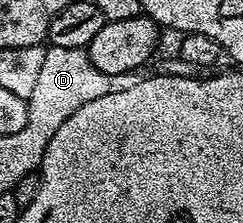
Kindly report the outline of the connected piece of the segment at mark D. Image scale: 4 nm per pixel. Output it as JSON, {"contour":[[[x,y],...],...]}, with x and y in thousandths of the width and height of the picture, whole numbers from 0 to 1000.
{"contour":[[[193,211],[181,278],[148,359],[132,430],[111,439],[111,556],[91,574],[115,592],[115,628],[181,646],[181,628],[222,619],[255,547],[272,547],[309,498],[399,439],[420,439],[461,404],[461,350],[420,332],[362,260],[358,229],[296,211]]]}

